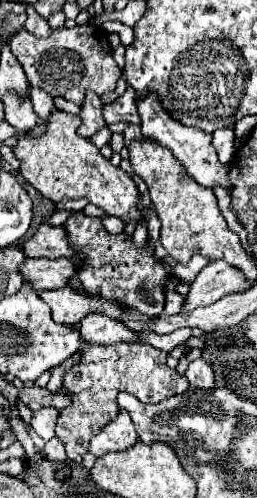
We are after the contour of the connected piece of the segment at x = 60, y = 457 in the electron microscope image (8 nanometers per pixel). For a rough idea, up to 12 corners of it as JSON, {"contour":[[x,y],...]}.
{"contour":[[52,438],[44,446],[48,460],[64,462],[64,444]]}

